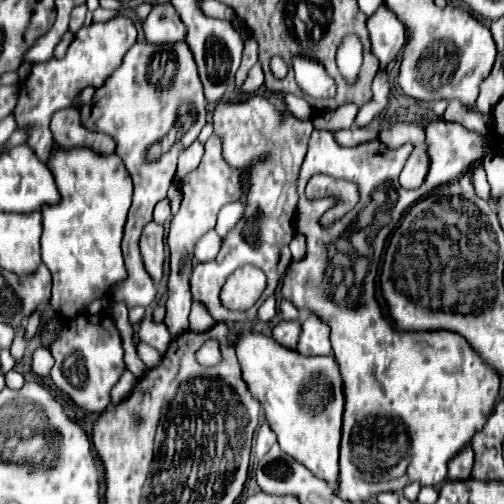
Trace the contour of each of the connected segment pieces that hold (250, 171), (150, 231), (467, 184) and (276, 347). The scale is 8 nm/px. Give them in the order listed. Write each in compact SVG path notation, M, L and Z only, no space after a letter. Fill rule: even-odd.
M252 94L246 102L238 102L238 104L218 104L214 110L214 134L222 140L222 156L224 160L232 166L244 172L246 180L248 180L248 188L246 188L246 210L244 216L240 218L240 222L222 238L222 246L220 252L214 260L210 262L200 262L194 268L190 286L192 286L192 296L194 300L200 300L206 304L208 312L212 314L212 318L216 320L254 320L256 318L256 310L260 308L260 304L274 294L280 278L284 276L288 264L290 264L290 250L288 244L294 238L294 218L296 218L296 178L298 178L298 170L300 164L306 156L306 146L312 134L312 122L310 120L298 120L294 114L290 112L282 112L280 108L274 106L274 102L270 102L266 96L262 94ZM244 264L252 264L256 268L260 268L266 278L268 278L268 286L262 294L262 298L244 312L234 312L222 306L220 302L220 288L226 282L226 278L234 272L234 268L240 268Z
M154 220L146 224L142 232L140 252L148 274L154 278L154 282L158 282L162 278L162 264L164 264L164 228Z
M481 160L476 161L471 168L465 173L463 174L464 176L461 176L460 179L458 180L460 189L461 189L461 197L465 200L470 200L470 201L474 201L476 199L476 193L472 184L472 179L471 179L471 175L472 175L472 170L479 165L479 163L481 162Z
M254 330L240 332L234 342L236 356L242 368L242 378L258 404L266 412L266 420L272 432L278 438L282 452L292 456L296 462L302 462L314 476L326 480L328 484L338 482L338 446L340 446L340 428L342 428L342 412L344 412L344 388L338 364L332 356L314 356L306 358L298 350L282 348L272 336L258 334ZM316 372L332 372L332 382L318 378Z

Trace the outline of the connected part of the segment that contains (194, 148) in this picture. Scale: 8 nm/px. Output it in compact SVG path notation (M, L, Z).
M200 142L190 144L190 146L180 154L180 158L178 158L178 172L176 172L176 178L182 180L188 172L196 170L198 164L200 164L202 154L204 154L204 146L202 146Z

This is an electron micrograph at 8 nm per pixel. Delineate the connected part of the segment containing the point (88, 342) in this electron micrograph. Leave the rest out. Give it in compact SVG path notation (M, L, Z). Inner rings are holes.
M78 314L70 318L60 340L50 346L50 352L56 360L50 372L52 382L84 412L102 412L110 404L112 386L124 372L122 340L112 318L90 314Z

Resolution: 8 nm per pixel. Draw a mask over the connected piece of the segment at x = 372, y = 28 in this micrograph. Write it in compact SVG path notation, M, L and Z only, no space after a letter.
M382 4L368 18L368 32L372 40L372 54L380 60L380 68L384 70L404 46L404 24L386 4Z

